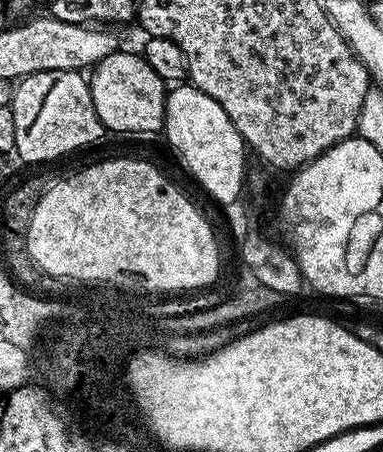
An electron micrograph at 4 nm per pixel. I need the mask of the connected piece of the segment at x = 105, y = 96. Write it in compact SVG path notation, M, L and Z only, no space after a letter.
M119 51L108 55L103 61L98 62L97 65L93 66L92 72L88 77L90 83L90 90L92 91L92 103L96 107L96 115L102 121L103 130L109 131L110 129L114 133L154 133L163 128L166 124L166 95L168 92L167 82L160 79L160 75L156 75L156 71L152 71L152 67L148 67L145 56L139 55L138 57L134 53L125 53L125 51Z

